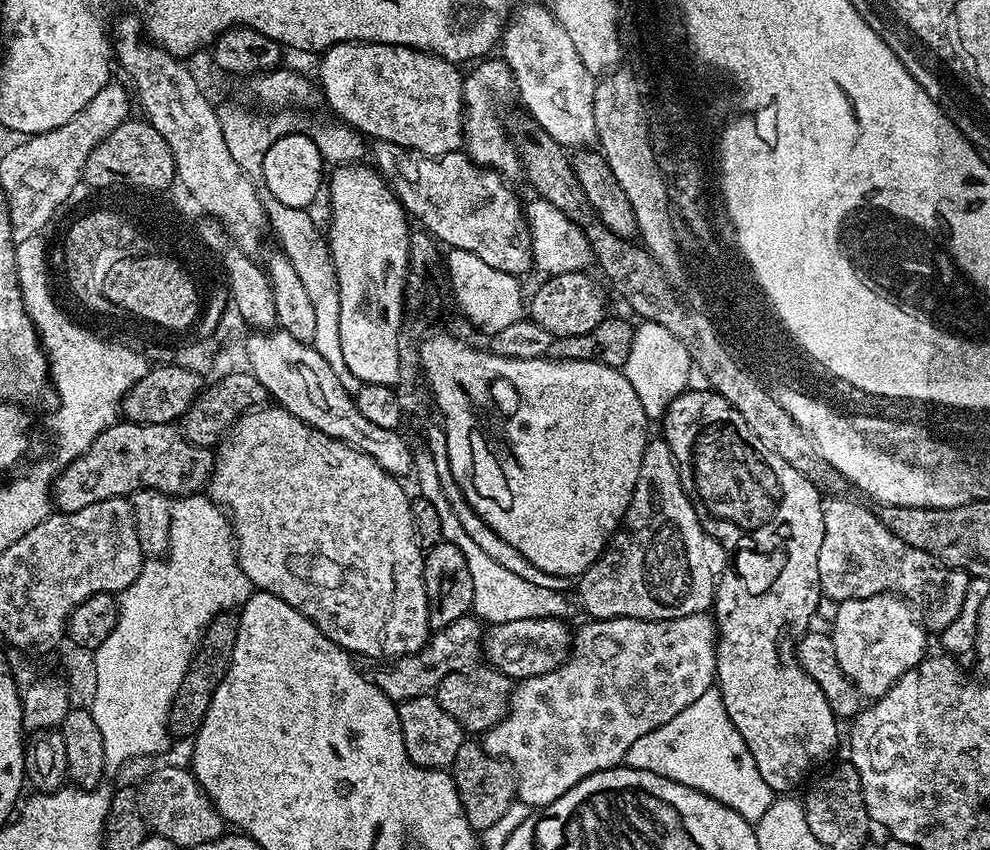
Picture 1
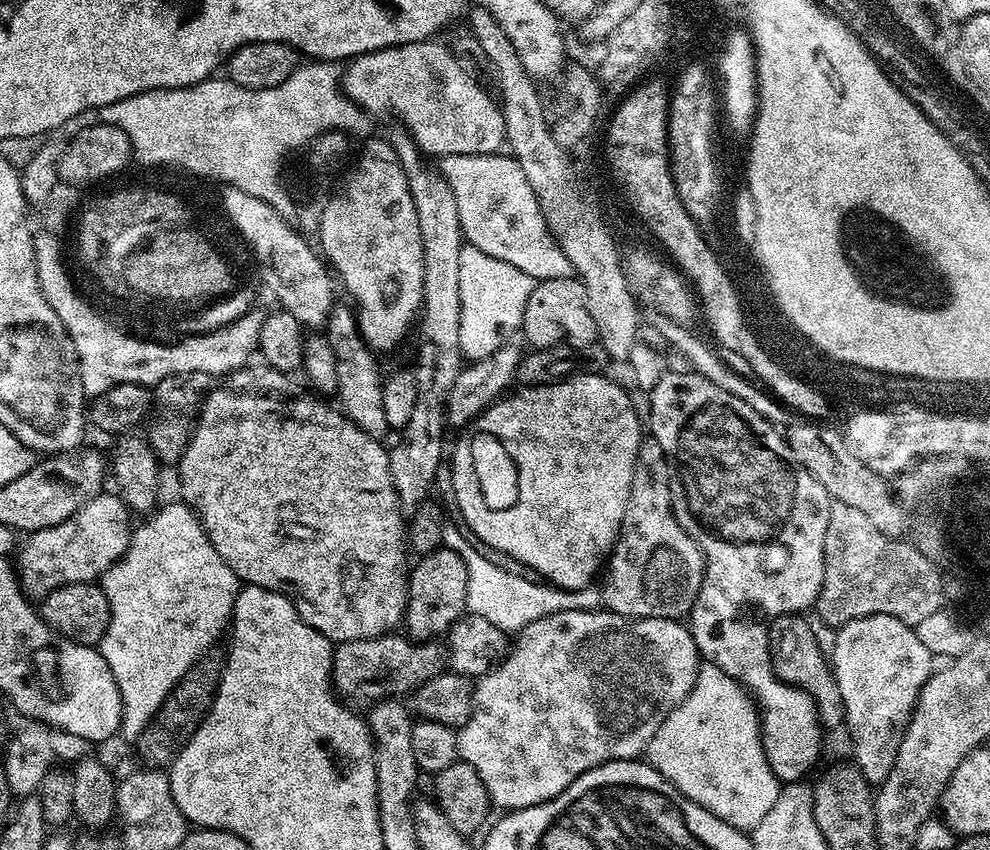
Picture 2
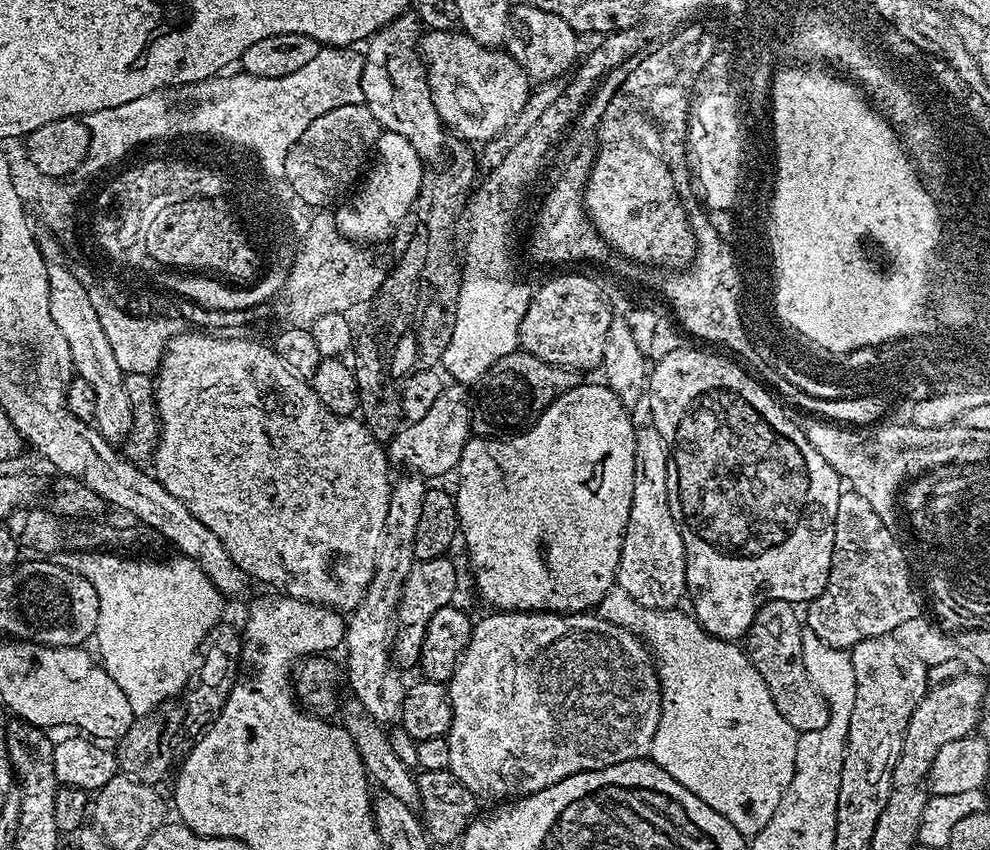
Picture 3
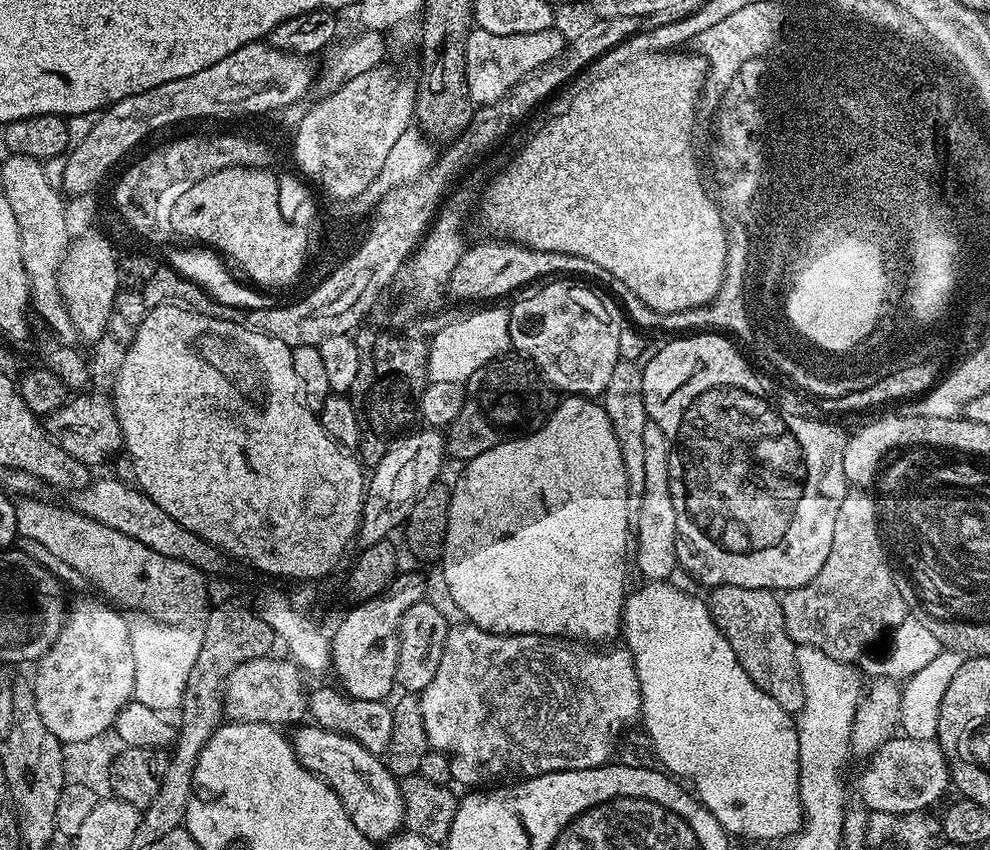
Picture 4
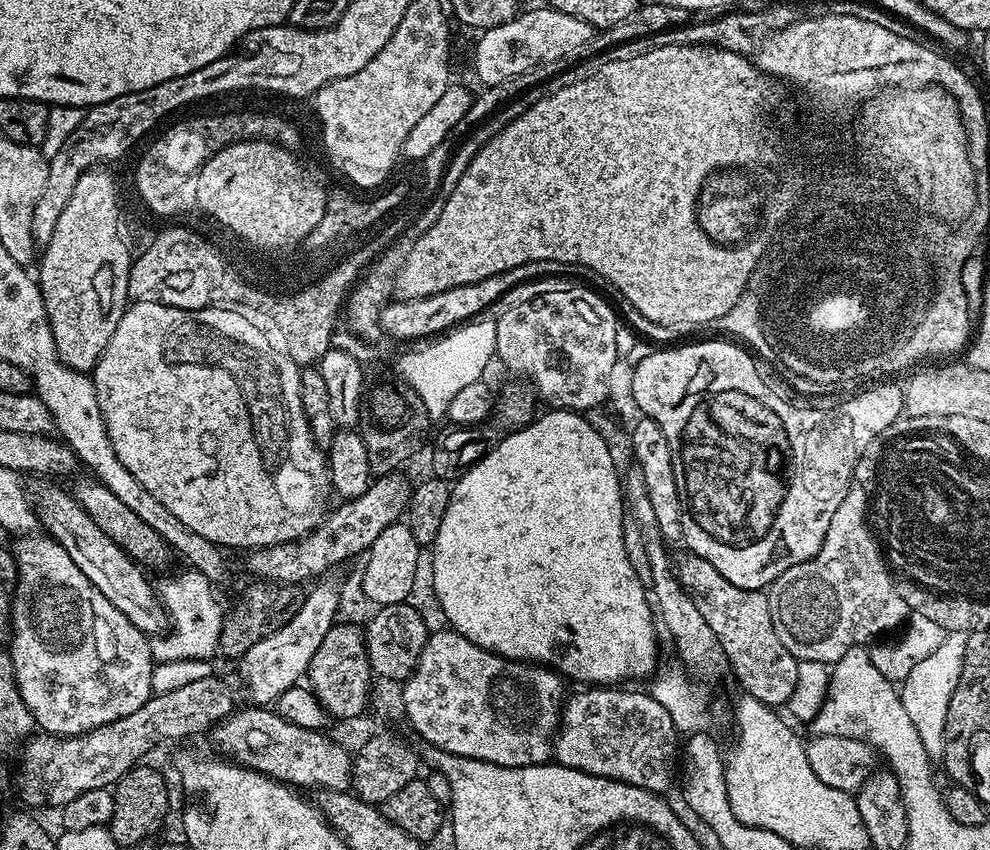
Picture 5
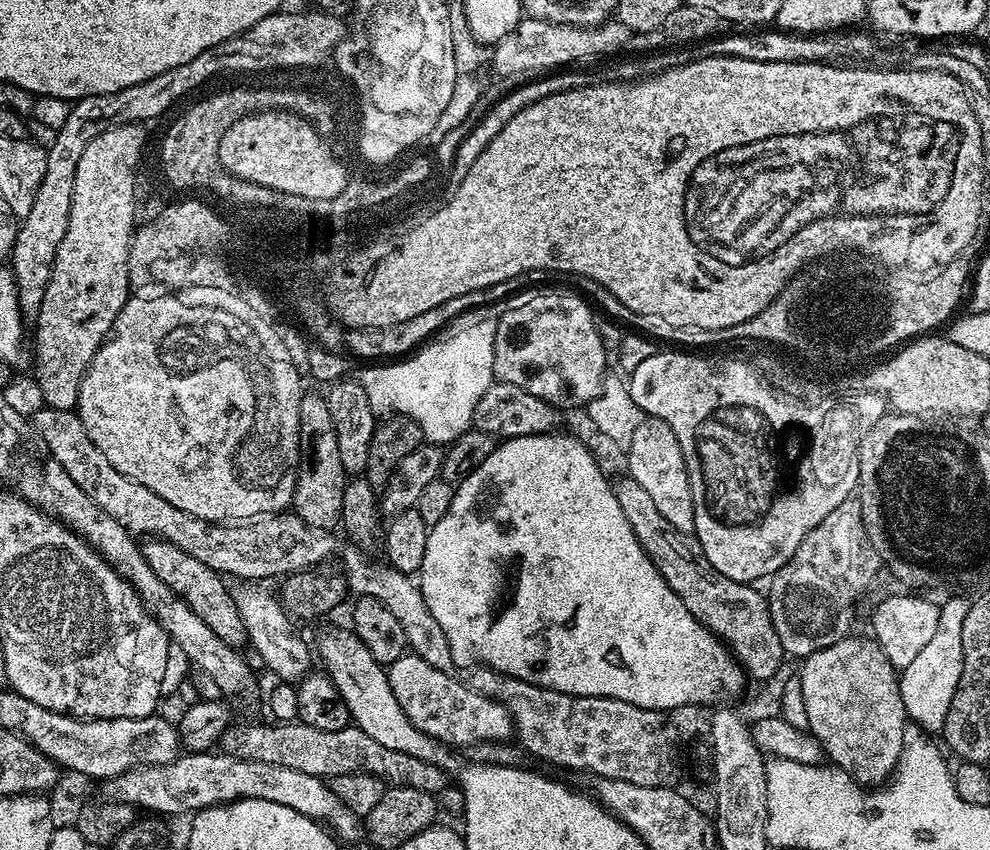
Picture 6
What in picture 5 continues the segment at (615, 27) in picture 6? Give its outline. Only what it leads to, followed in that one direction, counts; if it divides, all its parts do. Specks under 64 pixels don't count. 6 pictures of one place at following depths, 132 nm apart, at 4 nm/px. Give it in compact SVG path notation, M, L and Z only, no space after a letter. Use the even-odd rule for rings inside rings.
M545 6L542 9L521 11L503 24L483 29L479 33L480 41L476 44L476 53L472 56L472 64L476 67L476 76L481 85L501 84L523 72L531 73L539 64L552 64L571 52L587 49L594 28L582 18L559 12Z

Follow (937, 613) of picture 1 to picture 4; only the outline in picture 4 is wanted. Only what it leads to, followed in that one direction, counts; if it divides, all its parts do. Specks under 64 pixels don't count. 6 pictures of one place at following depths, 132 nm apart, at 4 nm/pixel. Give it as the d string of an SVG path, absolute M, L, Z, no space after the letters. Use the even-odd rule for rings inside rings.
M849 487L846 498L842 498L838 519L834 521L834 539L830 542L830 554L826 554L826 563L822 570L818 570L818 574L814 574L814 578L810 578L806 586L787 589L780 596L786 634L790 634L790 638L798 646L814 646L822 650L822 654L830 654L830 658L855 661L855 656L859 657L865 651L863 648L875 636L882 635L884 631L885 635L909 615L910 608L904 605L904 596L896 585L896 578L898 579L897 573L886 551L886 541L882 535L873 493L863 487Z

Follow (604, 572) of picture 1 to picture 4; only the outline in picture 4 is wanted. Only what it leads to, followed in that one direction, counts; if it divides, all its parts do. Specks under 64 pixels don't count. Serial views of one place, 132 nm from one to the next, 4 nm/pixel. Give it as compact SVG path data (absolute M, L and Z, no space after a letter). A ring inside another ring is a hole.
M649 423L643 434L644 463L646 469L646 482L640 495L640 509L634 514L634 564L644 575L645 581L668 580L672 571L677 571L676 559L676 515L674 514L674 498L670 494L670 450L672 444L662 434L662 430L656 424Z

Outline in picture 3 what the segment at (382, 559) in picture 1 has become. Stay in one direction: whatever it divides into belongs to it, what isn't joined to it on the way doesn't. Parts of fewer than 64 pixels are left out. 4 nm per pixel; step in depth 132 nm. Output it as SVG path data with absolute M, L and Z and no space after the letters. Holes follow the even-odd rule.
M185 330L175 336L167 348L164 349L164 357L160 360L159 367L154 373L154 391L156 393L156 414L160 418L160 439L156 441L156 455L152 457L150 465L151 471L154 473L156 480L162 482L162 486L166 486L166 490L170 490L170 494L174 494L174 498L178 498L178 502L182 502L186 506L186 510L190 510L190 514L194 514L194 518L198 518L198 522L202 522L202 526L206 526L206 530L210 530L218 538L218 542L222 542L222 546L226 550L226 554L230 554L230 558L244 571L245 577L261 580L264 584L273 584L276 590L283 595L293 596L295 600L305 600L308 604L321 604L324 608L335 608L337 610L351 610L358 606L360 599L366 594L366 590L370 586L370 578L374 578L374 562L378 554L378 542L384 533L384 523L386 522L386 510L388 509L388 499L392 493L392 484L388 480L388 467L390 461L385 445L379 440L375 440L370 434L370 430L364 424L363 419L357 418L355 415L339 416L326 410L325 406L318 400L309 381L298 378L294 374L290 374L290 370L286 370L286 366L282 366L282 362L278 358L278 354L272 351L267 343L259 344L256 340L238 340L234 334L209 334L204 330Z

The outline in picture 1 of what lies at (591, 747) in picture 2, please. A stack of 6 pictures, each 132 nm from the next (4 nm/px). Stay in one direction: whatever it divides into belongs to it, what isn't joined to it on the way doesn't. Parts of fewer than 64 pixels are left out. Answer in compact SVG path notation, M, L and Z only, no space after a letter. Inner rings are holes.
M708 612L690 614L686 618L674 618L673 620L639 620L638 618L614 618L613 620L589 619L579 629L575 629L572 637L572 651L562 666L558 666L550 674L542 674L534 678L526 678L519 681L510 693L510 707L508 713L501 718L499 724L495 724L490 731L483 733L482 743L484 749L499 760L504 760L512 765L516 775L516 795L519 803L529 804L533 810L544 808L550 802L562 798L566 790L570 790L582 778L586 778L595 772L601 772L607 768L614 768L625 763L630 746L642 738L642 734L650 734L650 730L658 730L674 714L682 714L686 706L698 702L706 690L714 687L716 678L716 626L713 617Z

